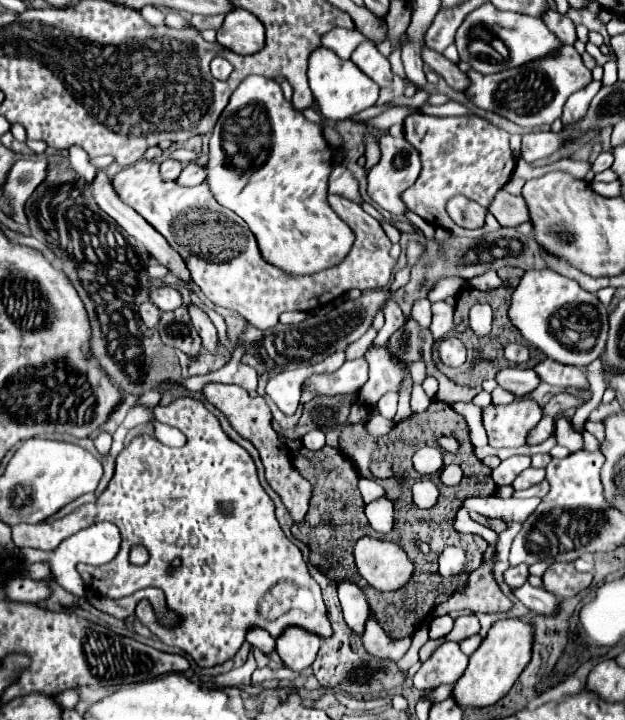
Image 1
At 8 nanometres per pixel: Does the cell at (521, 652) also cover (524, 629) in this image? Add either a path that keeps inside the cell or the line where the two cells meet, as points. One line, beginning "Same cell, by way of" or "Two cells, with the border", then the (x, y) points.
Same cell, by way of (524, 641)

